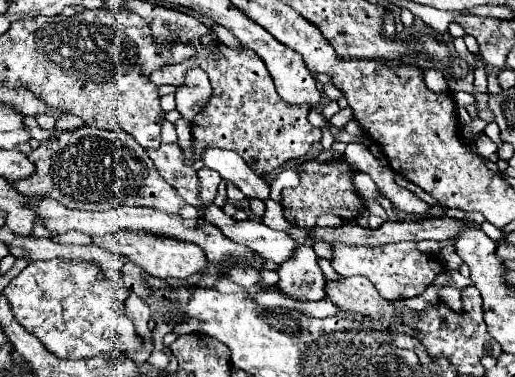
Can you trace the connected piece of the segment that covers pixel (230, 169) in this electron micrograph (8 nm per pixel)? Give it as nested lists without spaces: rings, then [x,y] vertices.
[[[206,149],[202,155],[202,161],[206,167],[220,173],[222,179],[234,183],[246,197],[266,201],[270,197],[270,185],[262,181],[248,165],[246,161],[236,155],[234,151],[224,149]]]

